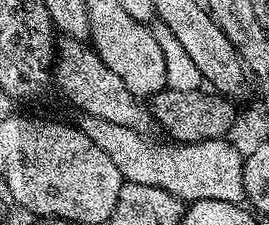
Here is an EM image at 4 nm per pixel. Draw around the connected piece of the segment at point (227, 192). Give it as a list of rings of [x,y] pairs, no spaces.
[[[76,112],[74,118],[75,127],[80,129],[98,150],[106,150],[110,162],[118,166],[118,174],[125,182],[130,184],[142,184],[144,186],[158,186],[166,190],[170,195],[178,199],[191,202],[194,200],[217,200],[218,202],[241,203],[244,200],[244,157],[227,138],[218,140],[200,140],[197,144],[181,144],[179,142],[165,142],[160,140],[148,140],[143,132],[130,130],[130,126],[118,126],[118,122],[106,122],[106,118],[98,118],[95,114]]]

